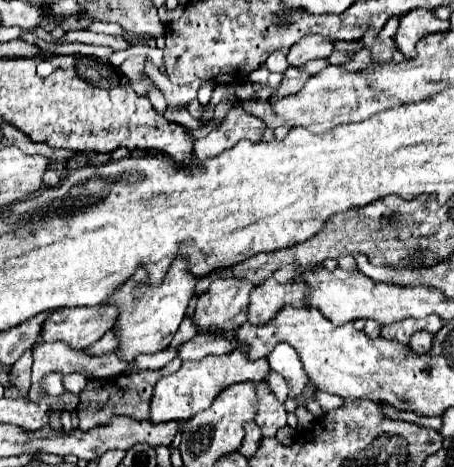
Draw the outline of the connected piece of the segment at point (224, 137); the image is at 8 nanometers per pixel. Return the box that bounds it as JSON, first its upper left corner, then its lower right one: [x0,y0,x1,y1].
[195,103,265,159]

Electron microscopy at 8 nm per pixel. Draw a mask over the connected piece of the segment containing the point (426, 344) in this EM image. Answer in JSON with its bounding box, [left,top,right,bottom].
[411,331,433,353]

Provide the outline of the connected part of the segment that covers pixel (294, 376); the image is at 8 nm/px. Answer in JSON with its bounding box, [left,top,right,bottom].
[267,343,307,397]

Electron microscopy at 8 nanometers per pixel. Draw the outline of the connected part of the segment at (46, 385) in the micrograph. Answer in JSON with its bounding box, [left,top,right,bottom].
[43,373,65,395]

